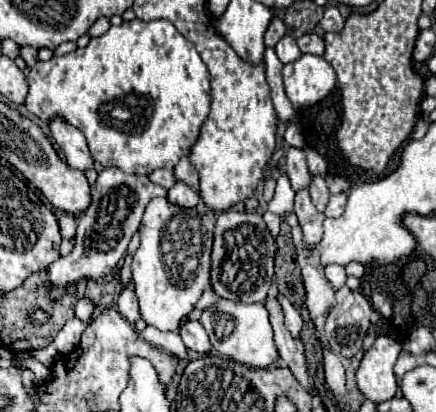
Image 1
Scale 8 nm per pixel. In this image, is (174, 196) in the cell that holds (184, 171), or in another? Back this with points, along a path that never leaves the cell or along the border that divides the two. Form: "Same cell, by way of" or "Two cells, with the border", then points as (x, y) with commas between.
Two cells, with the border (177, 182), (186, 183), (186, 185), (189, 185), (194, 191), (199, 192)

